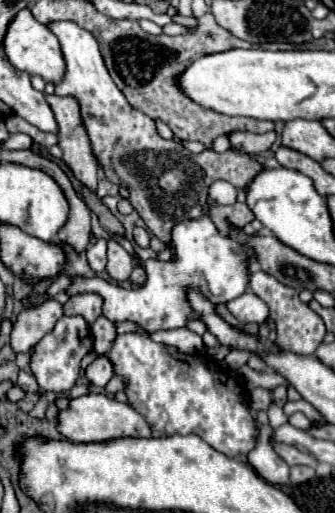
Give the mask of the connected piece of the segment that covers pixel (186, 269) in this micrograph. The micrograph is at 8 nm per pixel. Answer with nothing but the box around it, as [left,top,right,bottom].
[68,216,254,332]

